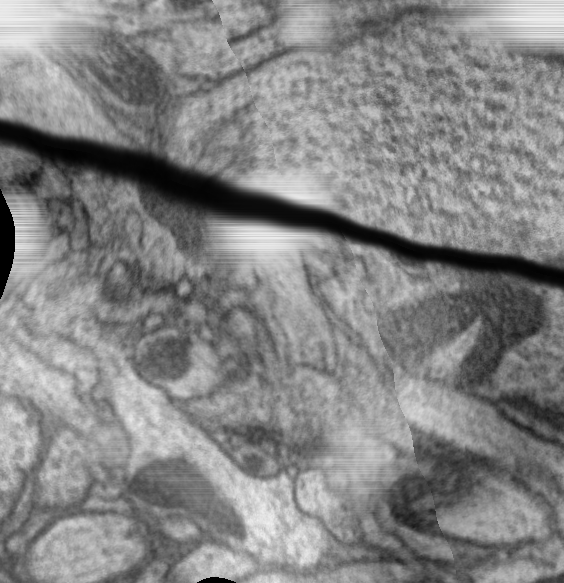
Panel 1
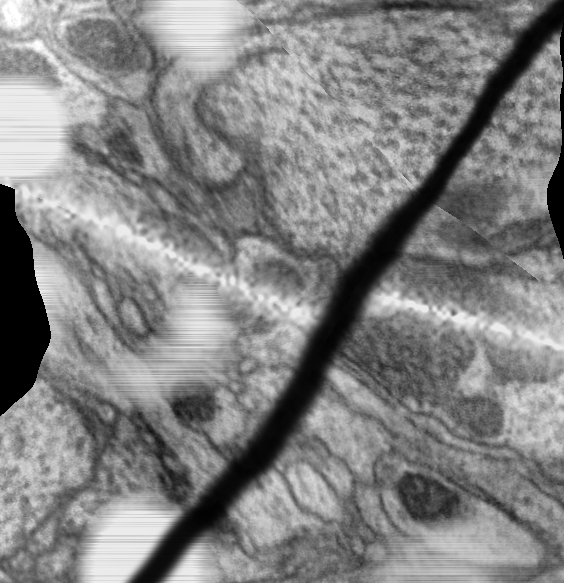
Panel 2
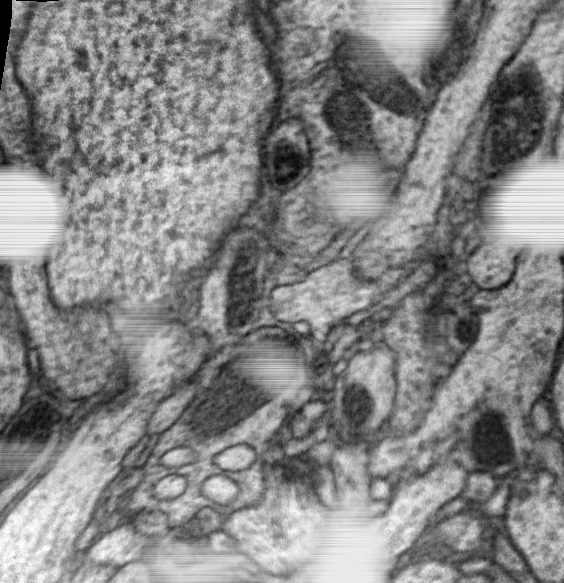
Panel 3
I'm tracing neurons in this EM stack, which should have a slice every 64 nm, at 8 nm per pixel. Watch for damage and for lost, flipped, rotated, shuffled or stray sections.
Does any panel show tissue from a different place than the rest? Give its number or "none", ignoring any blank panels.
none

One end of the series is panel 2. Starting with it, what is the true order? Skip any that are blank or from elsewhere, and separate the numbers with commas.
2, 1, 3

